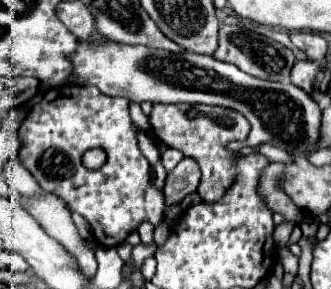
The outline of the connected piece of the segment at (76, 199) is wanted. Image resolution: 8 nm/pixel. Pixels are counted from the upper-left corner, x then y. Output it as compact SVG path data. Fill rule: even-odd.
M62 85L44 93L42 101L34 105L20 129L20 159L24 167L34 175L42 189L58 189L58 197L72 211L88 219L96 243L104 247L116 247L118 243L122 243L132 231L138 229L142 221L158 225L164 217L164 195L154 187L150 179L150 163L138 149L136 131L128 115L128 103L130 101L126 101L124 97L108 97L96 87ZM94 147L104 149L108 159L100 169L88 171L82 167L82 155L84 151Z

